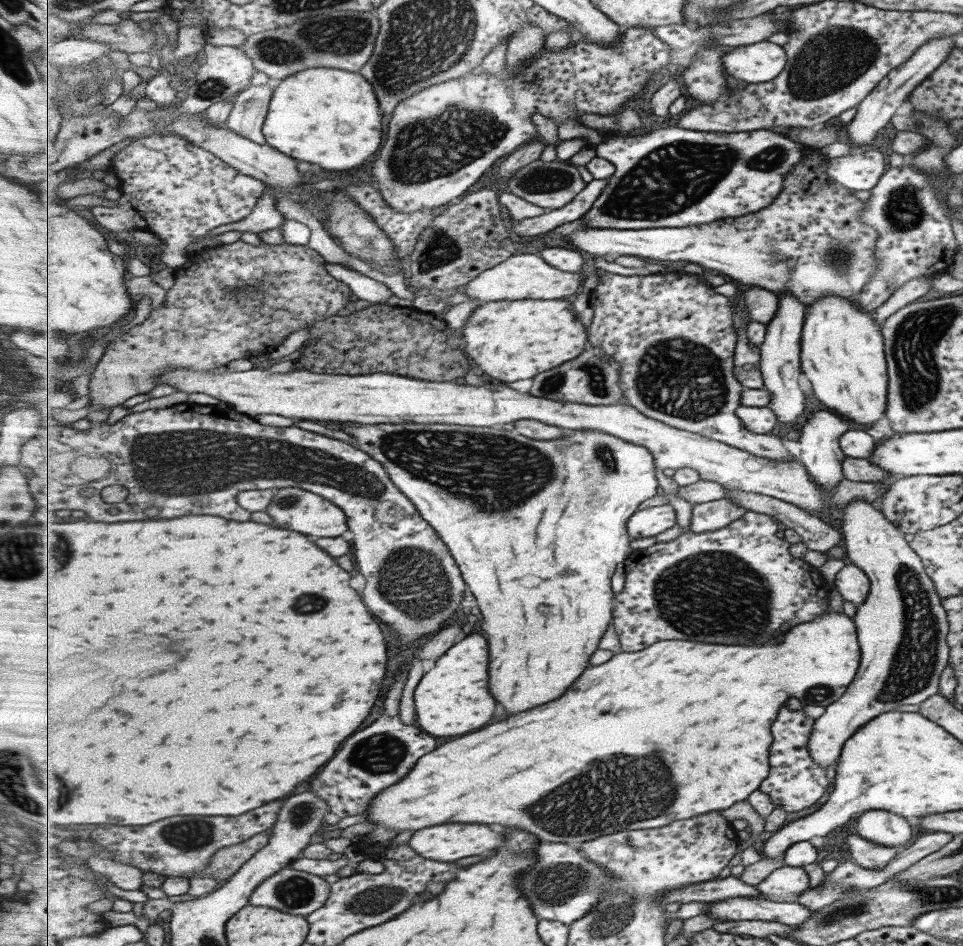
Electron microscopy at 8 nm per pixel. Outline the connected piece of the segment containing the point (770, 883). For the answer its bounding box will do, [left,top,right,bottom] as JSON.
[758,866,809,902]

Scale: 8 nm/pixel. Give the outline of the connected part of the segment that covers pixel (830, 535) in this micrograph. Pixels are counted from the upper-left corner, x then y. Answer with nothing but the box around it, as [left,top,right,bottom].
[732,490,843,553]

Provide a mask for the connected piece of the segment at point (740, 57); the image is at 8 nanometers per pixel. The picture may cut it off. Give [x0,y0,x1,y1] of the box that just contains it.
[724,41,788,85]

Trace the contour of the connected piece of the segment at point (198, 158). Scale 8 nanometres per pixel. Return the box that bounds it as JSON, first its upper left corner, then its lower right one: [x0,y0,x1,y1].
[90,134,268,271]

